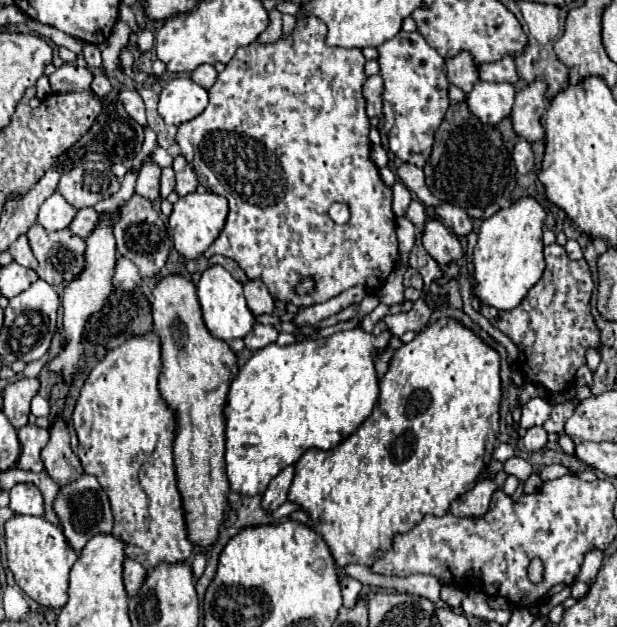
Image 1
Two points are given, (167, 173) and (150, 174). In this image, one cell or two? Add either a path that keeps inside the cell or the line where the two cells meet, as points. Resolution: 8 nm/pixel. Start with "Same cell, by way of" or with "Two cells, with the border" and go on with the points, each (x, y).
Two cells, with the border (159, 200), (160, 178), (162, 168)

